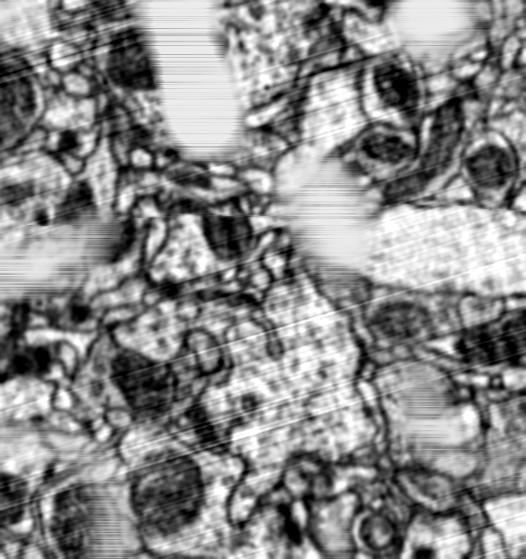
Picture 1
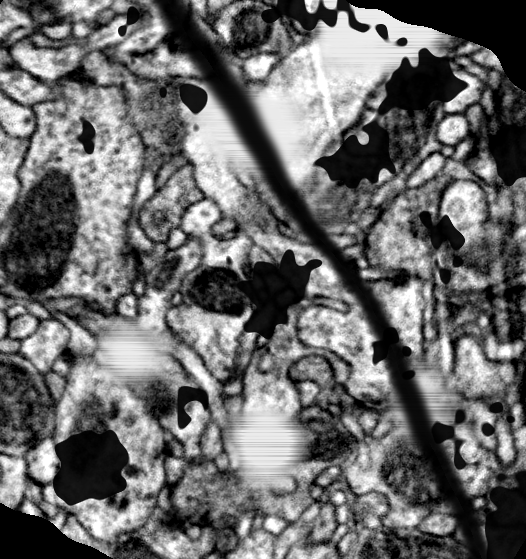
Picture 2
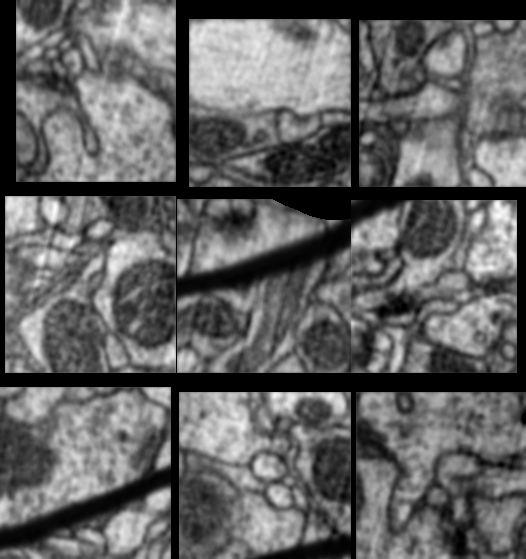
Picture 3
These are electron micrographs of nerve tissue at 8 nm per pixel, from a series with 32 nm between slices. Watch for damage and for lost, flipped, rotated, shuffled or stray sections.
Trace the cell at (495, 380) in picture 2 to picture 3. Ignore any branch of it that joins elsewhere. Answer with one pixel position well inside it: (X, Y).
(496, 519)

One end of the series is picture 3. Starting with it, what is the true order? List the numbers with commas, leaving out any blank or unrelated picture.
3, 1, 2

